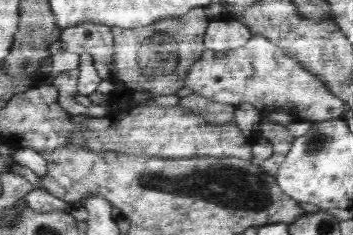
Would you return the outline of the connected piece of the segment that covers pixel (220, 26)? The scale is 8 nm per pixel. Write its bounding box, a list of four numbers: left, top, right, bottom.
[204,19,253,53]

